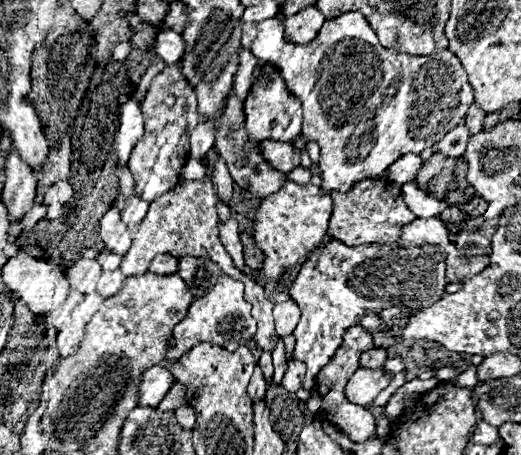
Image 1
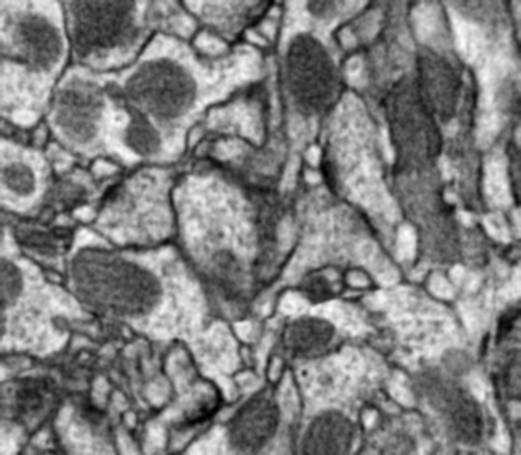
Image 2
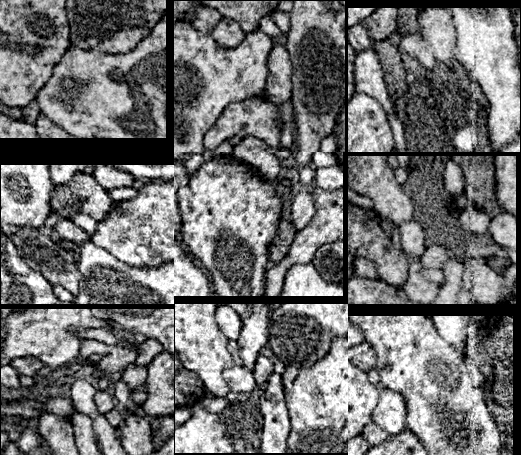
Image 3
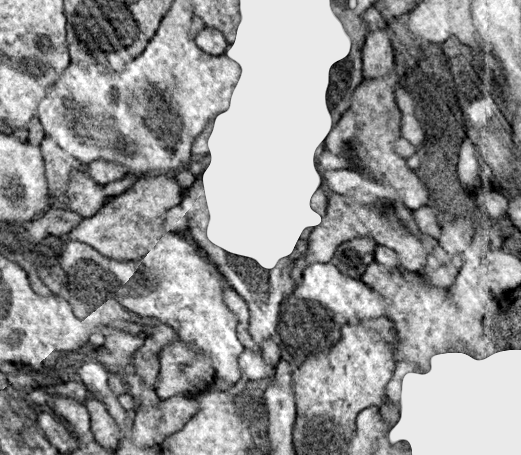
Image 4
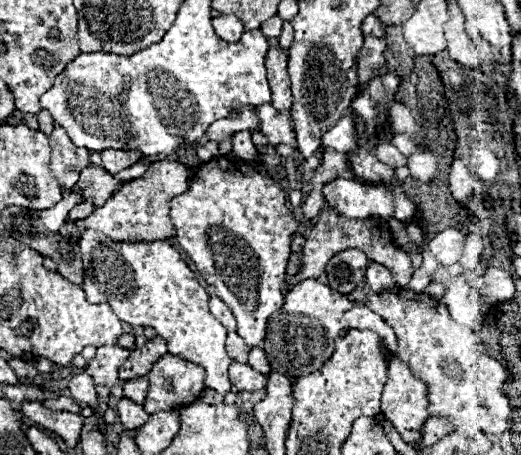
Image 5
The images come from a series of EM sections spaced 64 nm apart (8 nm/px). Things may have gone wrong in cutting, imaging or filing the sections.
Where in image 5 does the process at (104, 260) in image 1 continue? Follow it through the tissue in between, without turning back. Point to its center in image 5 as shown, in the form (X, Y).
(448, 247)

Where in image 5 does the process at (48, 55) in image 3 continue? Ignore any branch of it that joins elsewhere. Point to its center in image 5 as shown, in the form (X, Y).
(28, 35)

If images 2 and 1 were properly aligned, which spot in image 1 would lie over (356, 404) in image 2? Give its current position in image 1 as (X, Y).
(196, 405)

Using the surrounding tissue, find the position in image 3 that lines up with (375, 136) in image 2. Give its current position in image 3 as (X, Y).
(388, 140)

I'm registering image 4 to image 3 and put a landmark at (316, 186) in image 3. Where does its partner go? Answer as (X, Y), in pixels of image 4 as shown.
(326, 189)

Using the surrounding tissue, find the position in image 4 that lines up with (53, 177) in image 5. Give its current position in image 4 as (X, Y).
(43, 187)

